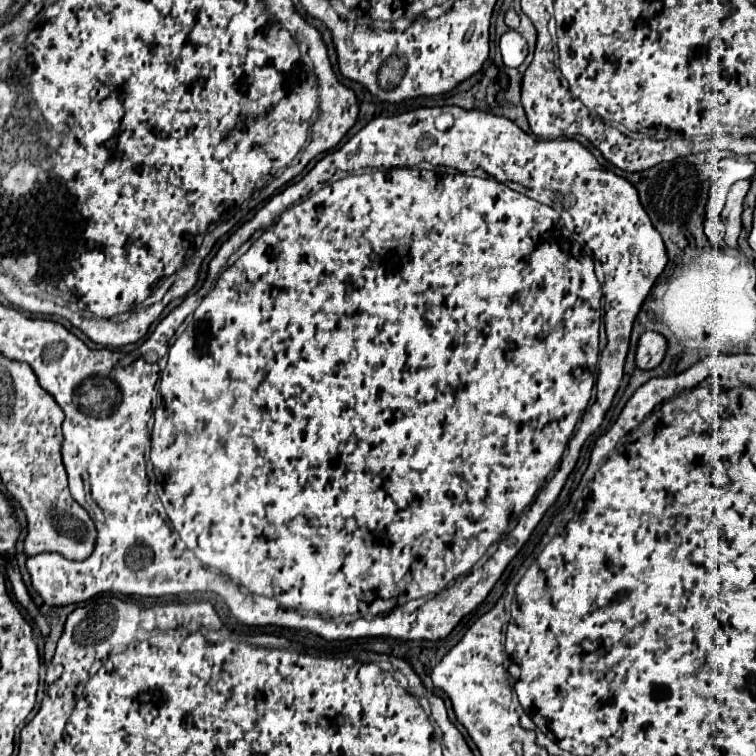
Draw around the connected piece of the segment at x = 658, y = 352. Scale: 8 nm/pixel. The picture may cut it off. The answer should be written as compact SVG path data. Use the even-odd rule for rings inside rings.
M644 332L638 340L636 348L636 368L640 370L652 370L656 368L666 354L666 340L658 332Z

